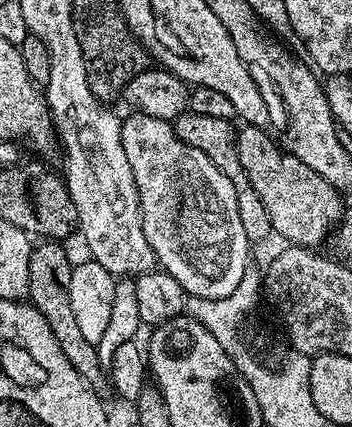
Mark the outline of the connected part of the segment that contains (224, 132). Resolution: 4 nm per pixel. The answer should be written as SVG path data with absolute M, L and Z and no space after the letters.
M189 112L181 114L173 123L174 131L189 146L200 148L200 152L204 152L204 156L208 156L224 172L224 176L228 176L228 180L232 180L232 184L236 188L236 202L240 204L240 220L244 224L244 232L249 236L251 243L258 244L258 242L264 241L266 237L271 237L270 217L256 192L256 188L252 188L252 184L240 164L236 149L236 130L230 125L232 122L229 118L216 120L212 116L200 116Z

